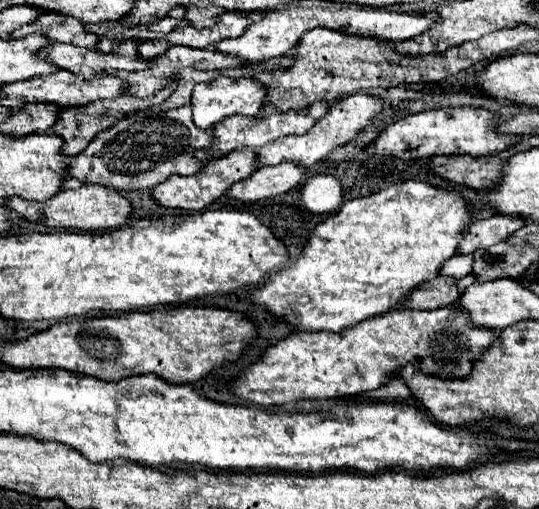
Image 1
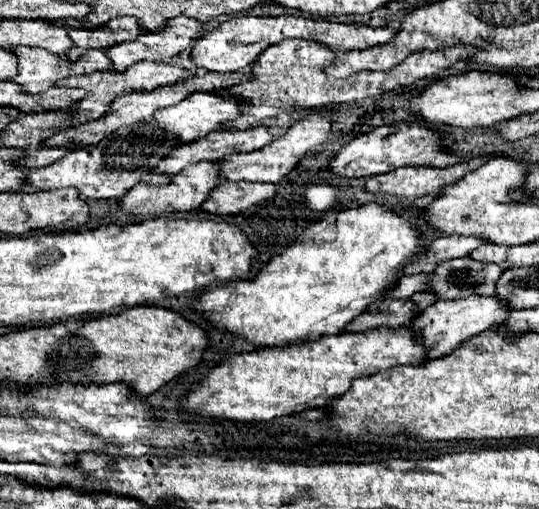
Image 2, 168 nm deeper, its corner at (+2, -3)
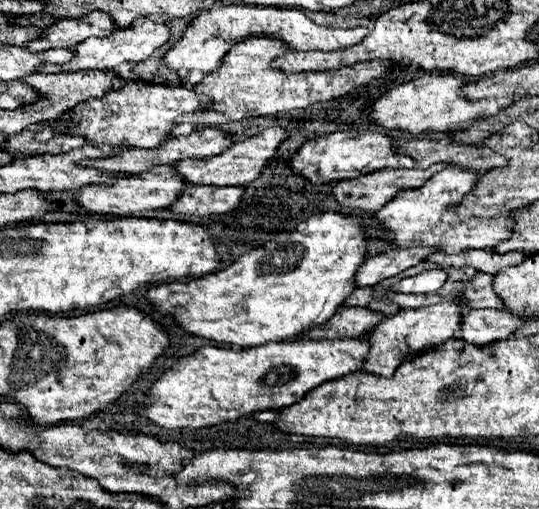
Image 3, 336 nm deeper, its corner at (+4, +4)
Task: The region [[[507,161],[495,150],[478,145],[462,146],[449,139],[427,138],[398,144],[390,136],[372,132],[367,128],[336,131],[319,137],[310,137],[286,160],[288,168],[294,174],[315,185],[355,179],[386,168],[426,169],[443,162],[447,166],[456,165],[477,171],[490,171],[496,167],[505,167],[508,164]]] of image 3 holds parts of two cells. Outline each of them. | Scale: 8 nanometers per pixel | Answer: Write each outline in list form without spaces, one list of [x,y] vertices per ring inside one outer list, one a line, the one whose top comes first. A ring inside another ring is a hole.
[[[367,128],[336,131],[319,137],[310,137],[286,162],[294,174],[315,185],[355,179],[386,168],[416,169],[415,160],[394,150],[394,140],[384,133]]]
[[[423,138],[421,140],[411,140],[410,142],[401,142],[400,144],[394,143],[394,150],[399,154],[409,157],[415,160],[416,169],[426,169],[432,165],[438,163],[446,163],[447,166],[456,165],[463,168],[470,168],[474,170],[490,171],[496,167],[505,167],[508,164],[508,160],[486,147],[479,147],[478,145],[465,145],[454,143],[451,140],[438,140],[438,139],[427,139]]]

